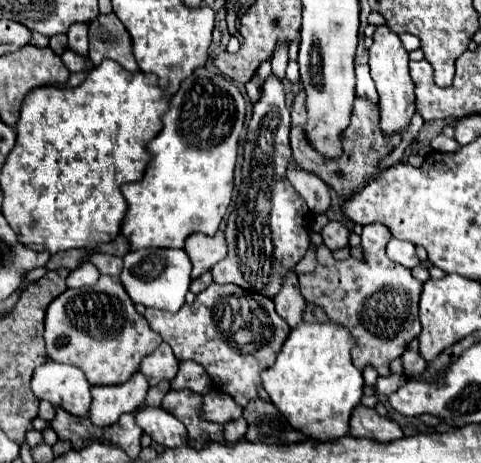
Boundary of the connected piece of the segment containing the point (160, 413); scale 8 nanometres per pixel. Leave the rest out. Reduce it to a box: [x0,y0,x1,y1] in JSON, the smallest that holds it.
[137,407,187,447]

